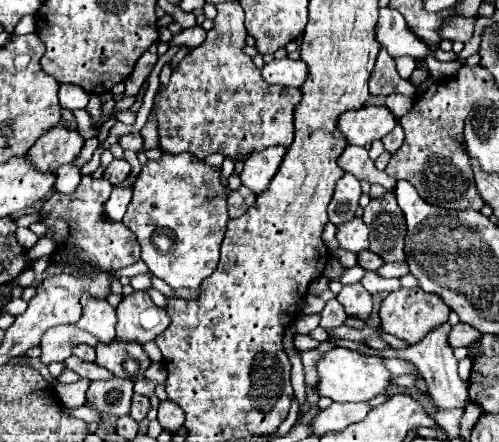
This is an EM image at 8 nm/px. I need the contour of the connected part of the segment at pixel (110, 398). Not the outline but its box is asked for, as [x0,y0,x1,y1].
[87,378,133,416]

